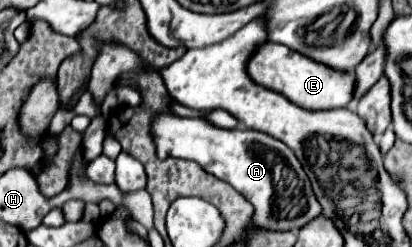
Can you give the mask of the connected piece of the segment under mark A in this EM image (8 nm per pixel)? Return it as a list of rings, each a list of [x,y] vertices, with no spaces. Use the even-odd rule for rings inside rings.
[[[158,115],[152,123],[154,143],[160,159],[180,157],[200,163],[202,169],[230,183],[252,205],[252,225],[246,231],[272,229],[272,231],[300,231],[308,221],[320,215],[320,203],[314,197],[308,175],[304,173],[296,155],[282,141],[252,131],[246,127],[222,129],[208,119],[186,119],[178,115]]]

